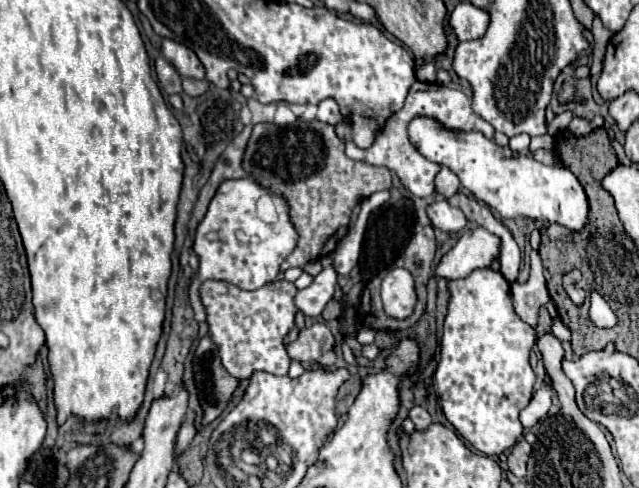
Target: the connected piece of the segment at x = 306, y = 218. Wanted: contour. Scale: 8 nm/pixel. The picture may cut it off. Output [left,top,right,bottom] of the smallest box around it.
[244,120,392,270]

